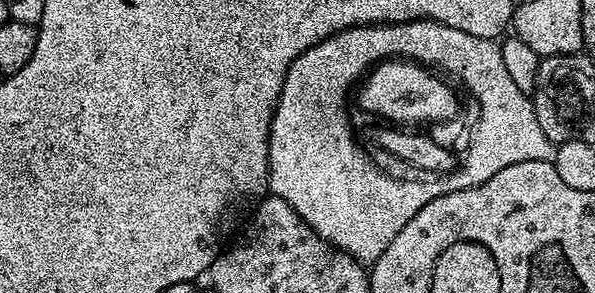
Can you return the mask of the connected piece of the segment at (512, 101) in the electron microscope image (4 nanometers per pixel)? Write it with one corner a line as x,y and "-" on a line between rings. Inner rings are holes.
422,19
400,21
397,25
356,25
307,47
285,73
277,110
269,128
268,192
287,202
334,249
349,253
366,267
372,266
379,255
387,251
387,243
391,243
391,239
395,239
395,231
401,229
395,227
397,213
393,209
365,209
365,193
357,193
363,189
359,161
363,159
366,150
353,138
353,129
349,126
349,109
345,104
351,101
351,94
358,82
374,66
390,59
408,59
420,66
432,67
442,74
450,73
473,92
473,97
481,108
481,118
477,121
477,130
469,141
469,147
463,153
469,159
467,176
473,185
486,181
488,177
495,175
495,171
503,171
503,167
511,167
515,163
556,162
559,153
558,146
549,141
547,135
543,135
539,119
535,119
530,94
519,91
511,75
507,75
501,47
496,40
488,41
482,37
467,35
467,31
455,31
455,27
447,27
438,21

